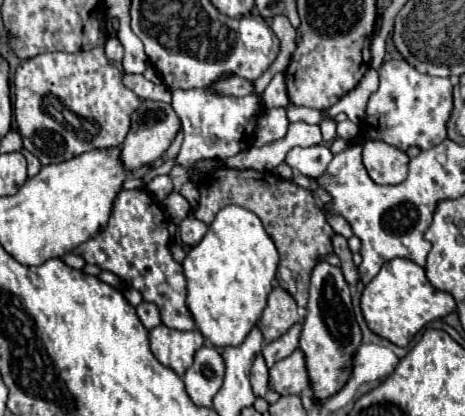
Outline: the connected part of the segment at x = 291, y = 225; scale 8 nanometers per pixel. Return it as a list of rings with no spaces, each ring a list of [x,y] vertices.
[[[229,167],[213,169],[197,183],[197,187],[201,197],[199,197],[195,217],[201,219],[205,225],[211,225],[217,211],[223,209],[225,205],[241,205],[253,211],[263,221],[265,231],[269,233],[269,237],[273,239],[279,251],[279,257],[281,257],[279,265],[289,267],[297,281],[297,293],[293,299],[297,301],[299,307],[305,307],[313,267],[319,263],[319,257],[333,253],[333,245],[331,245],[333,229],[327,223],[319,205],[315,203],[313,193],[269,171],[229,169]]]

